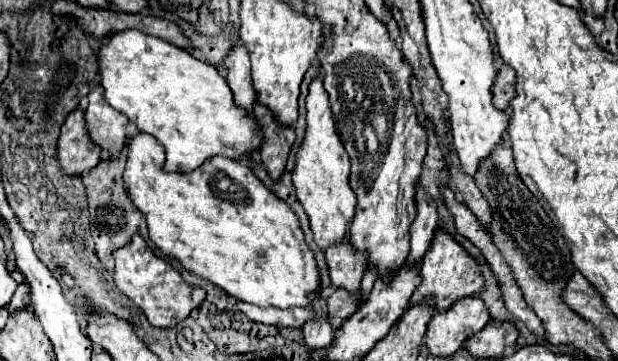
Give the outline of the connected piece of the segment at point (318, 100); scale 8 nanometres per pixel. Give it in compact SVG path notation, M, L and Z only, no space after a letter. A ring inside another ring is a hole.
M315 76L309 84L307 96L307 128L305 138L295 154L295 168L293 168L293 186L297 190L297 198L303 204L311 230L315 236L317 246L323 250L331 244L337 244L347 236L347 226L355 214L355 194L349 186L349 156L337 136L335 122L331 116L331 108L327 102L327 92L323 88L321 76Z

